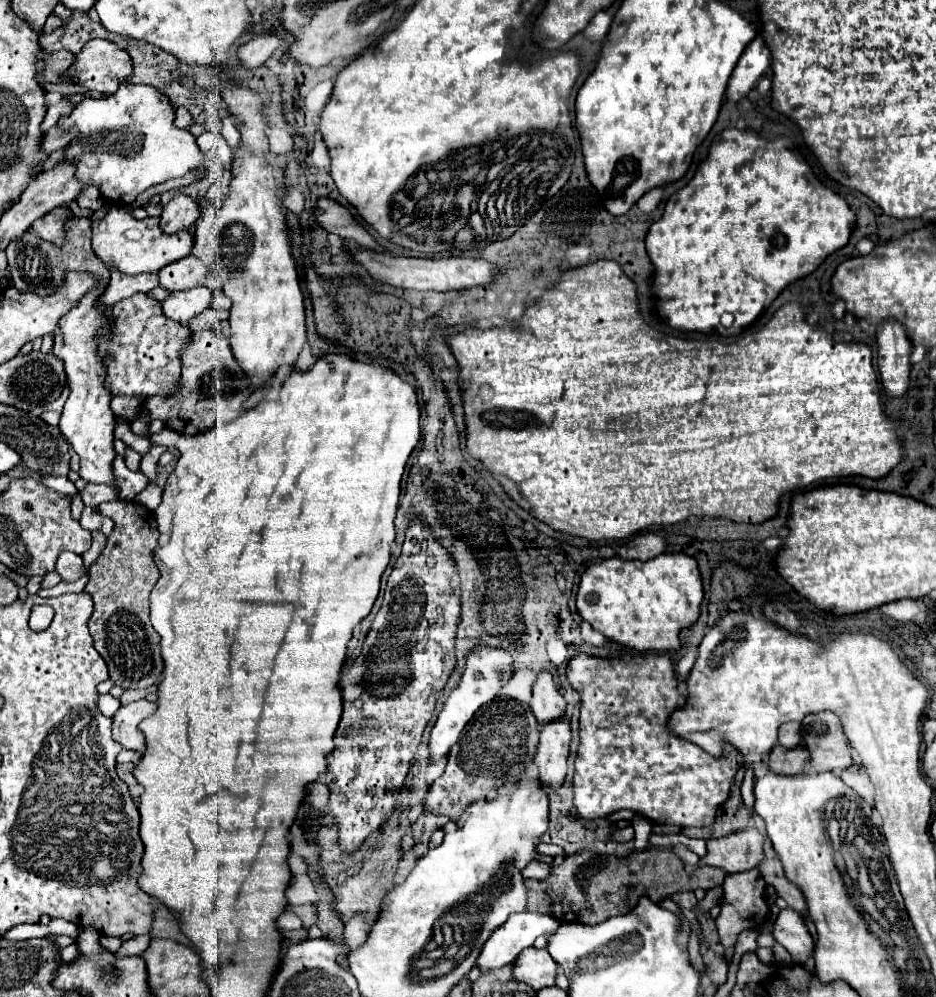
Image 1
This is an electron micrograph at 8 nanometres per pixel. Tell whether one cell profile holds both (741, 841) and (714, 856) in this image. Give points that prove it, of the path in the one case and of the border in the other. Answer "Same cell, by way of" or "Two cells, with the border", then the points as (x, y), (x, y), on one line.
Same cell, by way of (730, 860)

